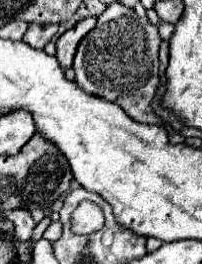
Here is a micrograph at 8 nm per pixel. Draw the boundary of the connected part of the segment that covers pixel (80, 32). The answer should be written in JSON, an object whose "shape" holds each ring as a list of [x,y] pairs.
{"shape":[[[85,18],[79,24],[75,24],[71,30],[67,30],[59,40],[57,40],[57,60],[61,68],[69,68],[73,62],[73,50],[77,48],[77,42],[95,26],[97,18]]]}

